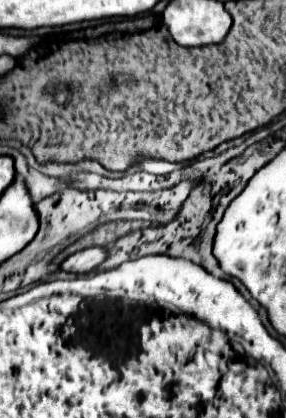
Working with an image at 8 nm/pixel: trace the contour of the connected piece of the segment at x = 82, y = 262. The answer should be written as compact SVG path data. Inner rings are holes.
M86 248L62 260L60 270L74 272L74 274L86 274L94 270L104 258L106 258L106 248Z

